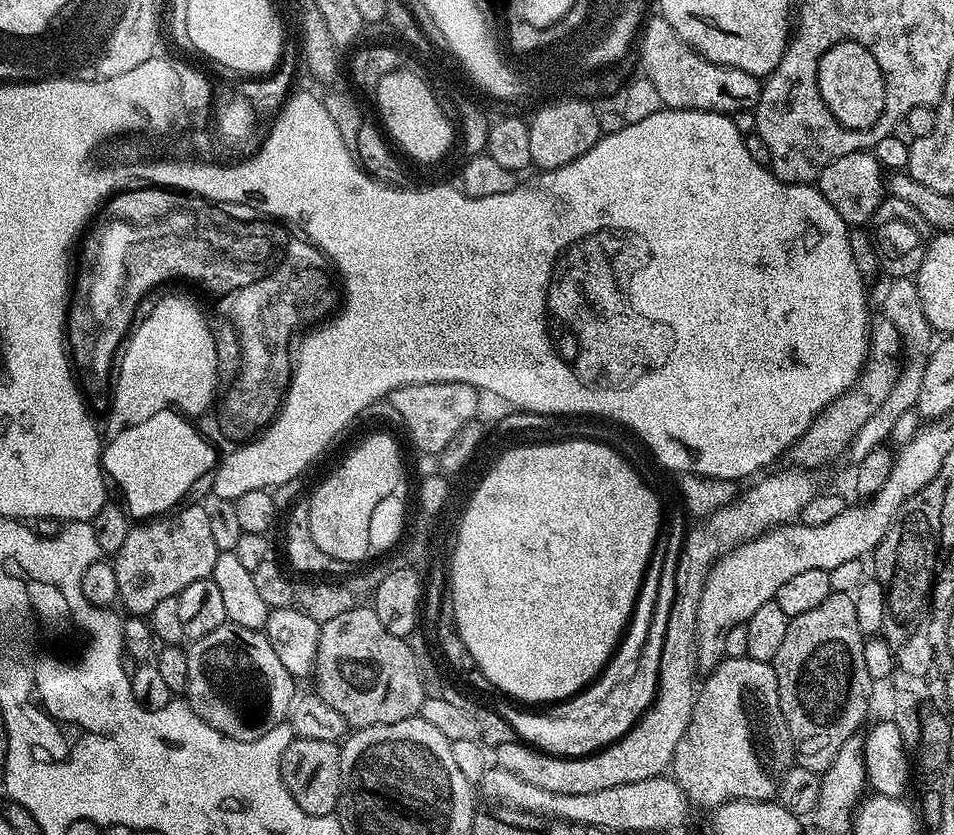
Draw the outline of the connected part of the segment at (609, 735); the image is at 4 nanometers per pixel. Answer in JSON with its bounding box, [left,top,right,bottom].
[502,672,649,756]

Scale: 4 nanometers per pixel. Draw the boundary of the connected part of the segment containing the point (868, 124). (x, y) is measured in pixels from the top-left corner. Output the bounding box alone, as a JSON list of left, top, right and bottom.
[818,40,885,128]

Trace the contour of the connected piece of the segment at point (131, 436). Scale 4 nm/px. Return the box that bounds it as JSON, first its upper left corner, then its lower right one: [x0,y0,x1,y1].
[102,412,218,518]

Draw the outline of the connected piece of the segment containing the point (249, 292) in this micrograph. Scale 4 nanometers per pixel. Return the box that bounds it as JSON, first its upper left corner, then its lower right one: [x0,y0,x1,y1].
[215,244,332,445]

